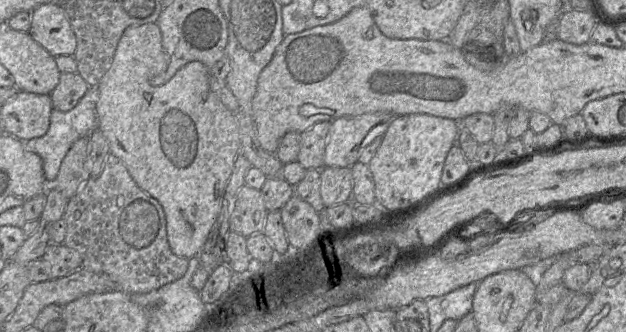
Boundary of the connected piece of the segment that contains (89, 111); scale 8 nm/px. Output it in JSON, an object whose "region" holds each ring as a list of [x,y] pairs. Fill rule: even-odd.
{"region":[[[89,87],[87,93],[71,110],[62,112],[52,109],[49,119],[49,128],[43,136],[23,141],[24,147],[28,151],[36,153],[42,159],[44,177],[48,185],[54,183],[61,162],[73,143],[80,138],[89,137],[90,134],[98,128],[98,118],[96,114],[97,100],[98,93],[96,88]]]}

